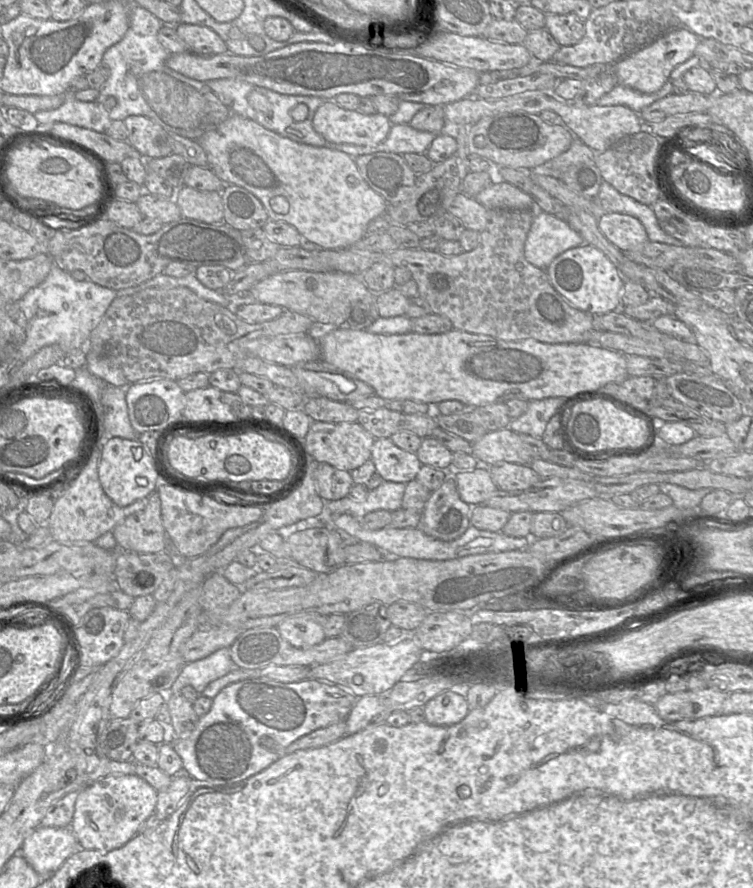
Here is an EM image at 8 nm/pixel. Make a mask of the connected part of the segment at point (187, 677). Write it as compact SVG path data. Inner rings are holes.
M221 648L209 656L186 663L173 683L170 693L181 693L183 687L192 686L201 695L206 686L232 671L235 666L230 656L230 648Z

